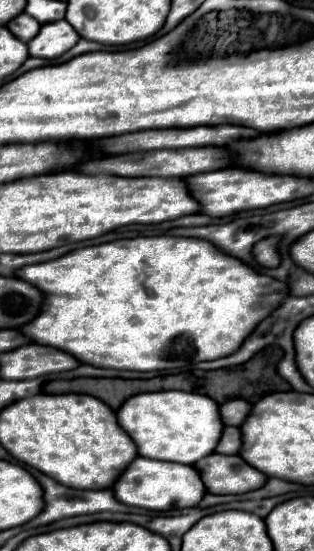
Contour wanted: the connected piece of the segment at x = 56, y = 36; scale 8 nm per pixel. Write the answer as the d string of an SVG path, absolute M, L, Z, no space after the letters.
M54 21L50 25L42 25L38 37L28 41L28 51L32 57L42 59L56 59L68 49L72 49L78 43L78 33L74 33L74 27L70 27L68 21Z

